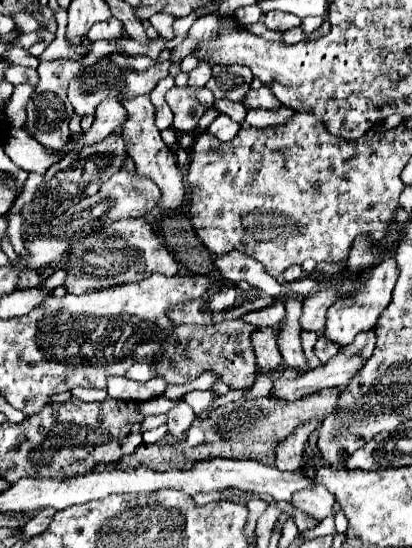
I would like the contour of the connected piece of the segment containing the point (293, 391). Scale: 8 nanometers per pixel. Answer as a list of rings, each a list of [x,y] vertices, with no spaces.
[[[337,352],[331,360],[327,360],[327,364],[321,364],[315,370],[309,370],[303,376],[297,376],[295,380],[287,380],[287,378],[275,378],[273,380],[273,394],[277,398],[283,398],[287,402],[293,402],[297,398],[303,398],[307,394],[319,392],[323,388],[331,388],[331,386],[347,386],[349,380],[353,380],[353,376],[363,368],[365,360],[359,354],[345,354],[345,352]]]

